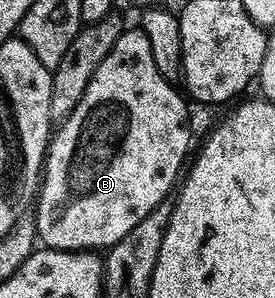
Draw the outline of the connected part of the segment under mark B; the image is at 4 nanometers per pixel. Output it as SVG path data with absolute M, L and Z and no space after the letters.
M141 29L123 30L122 36L116 41L116 45L110 50L108 57L104 57L104 61L96 69L92 81L88 81L88 89L84 89L84 97L80 99L80 105L57 128L48 148L48 154L44 160L44 178L40 194L36 200L36 215L38 211L36 235L41 242L42 239L46 242L43 244L47 248L56 251L92 251L98 253L103 249L115 247L124 237L128 237L128 233L132 233L132 229L136 229L136 225L140 225L140 221L144 221L144 217L148 217L148 213L152 213L152 209L167 202L169 195L166 194L173 189L177 179L179 182L184 171L184 164L191 154L190 115L186 112L187 100L184 98L183 92L179 88L178 92L174 86L175 84L171 80L166 79L160 73L160 69L156 69L156 61L152 61L152 45L148 43L146 34Z

